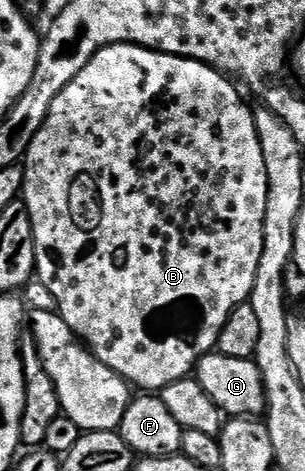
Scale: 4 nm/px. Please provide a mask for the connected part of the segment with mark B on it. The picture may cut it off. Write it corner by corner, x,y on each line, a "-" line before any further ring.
113,44
96,53
92,62
88,62
88,66
84,66
84,70
80,70
80,74
76,74
76,78
72,78
72,82
68,82
68,86
64,86
60,94
56,94
52,102
52,110
48,110
48,118
44,118
44,126
40,126
40,134
32,138
32,146
28,146
26,151
21,199
32,218
32,234
36,246
37,283
40,282
46,287
47,294
54,299
53,307
62,315
64,322
68,322
68,326
78,336
78,339
94,353
94,357
104,362
104,366
120,374
126,379
127,384
138,390
161,390
167,388
172,382
187,379
197,369
198,361
217,349
220,330
224,328
224,322
228,322
228,314
236,310
236,306
249,301
252,286
256,282
256,266
260,266
260,254
264,254
264,210
268,210
268,170
264,170
264,150
260,150
260,138
251,105
246,105
242,101
241,94
229,83
233,84
218,69
209,68
208,65
201,64
199,60
189,60
167,52
153,52
152,49
143,48
140,44

